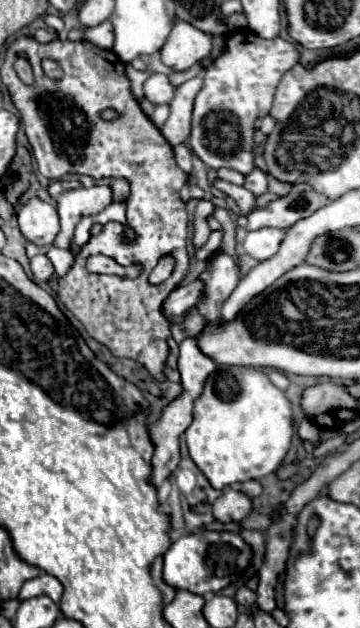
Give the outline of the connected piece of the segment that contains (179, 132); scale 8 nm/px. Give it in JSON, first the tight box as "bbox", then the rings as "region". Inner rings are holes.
{"bbox":[160,77,202,147],"region":[[[194,77],[176,87],[174,101],[170,101],[170,117],[164,123],[164,127],[160,129],[172,147],[186,143],[186,139],[190,137],[192,105],[194,105],[194,97],[200,89],[202,89],[202,77]]]}

